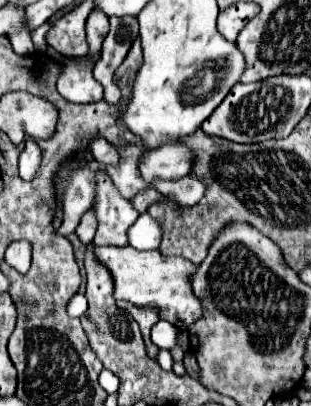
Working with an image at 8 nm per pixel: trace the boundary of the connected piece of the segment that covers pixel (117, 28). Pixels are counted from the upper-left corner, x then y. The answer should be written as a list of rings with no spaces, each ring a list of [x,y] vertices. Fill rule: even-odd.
[[[122,16],[110,18],[110,32],[102,44],[100,58],[94,66],[94,78],[104,87],[103,99],[108,104],[117,104],[121,99],[121,91],[112,80],[114,70],[126,58],[132,40],[138,36],[138,20],[136,16]]]

